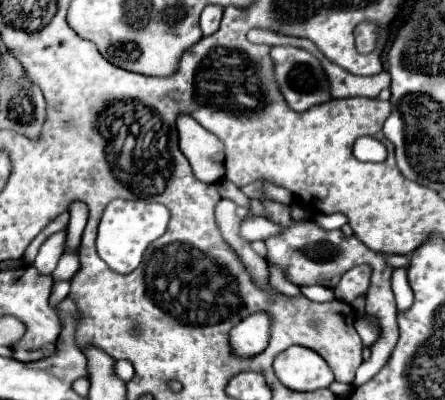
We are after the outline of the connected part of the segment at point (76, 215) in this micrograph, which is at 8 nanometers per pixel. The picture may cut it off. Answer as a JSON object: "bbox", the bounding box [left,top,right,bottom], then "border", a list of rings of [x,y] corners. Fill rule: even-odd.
{"bbox":[66,202,88,250],"border":[[[72,202],[68,212],[70,212],[70,224],[68,224],[68,242],[66,242],[66,248],[78,250],[82,230],[84,230],[84,226],[88,222],[88,208],[84,206],[84,202]]]}

